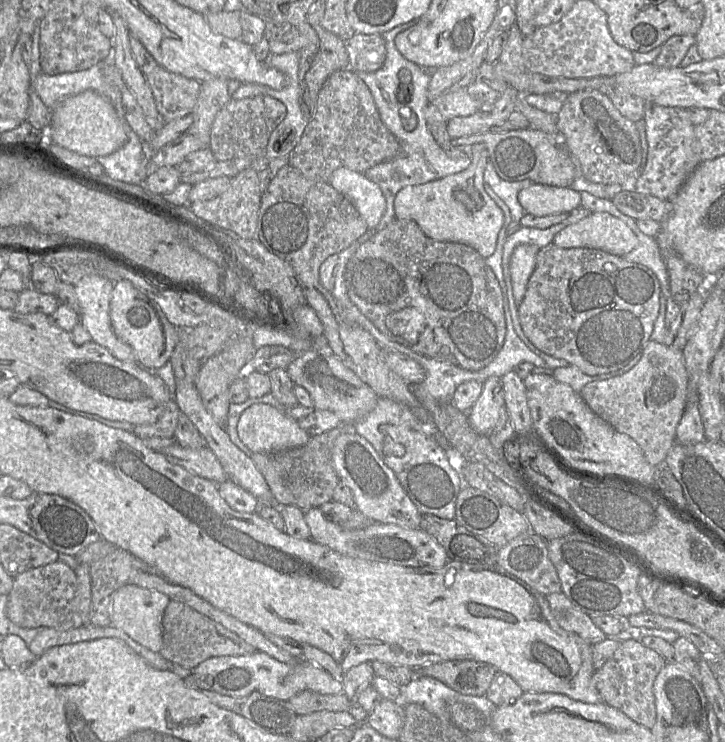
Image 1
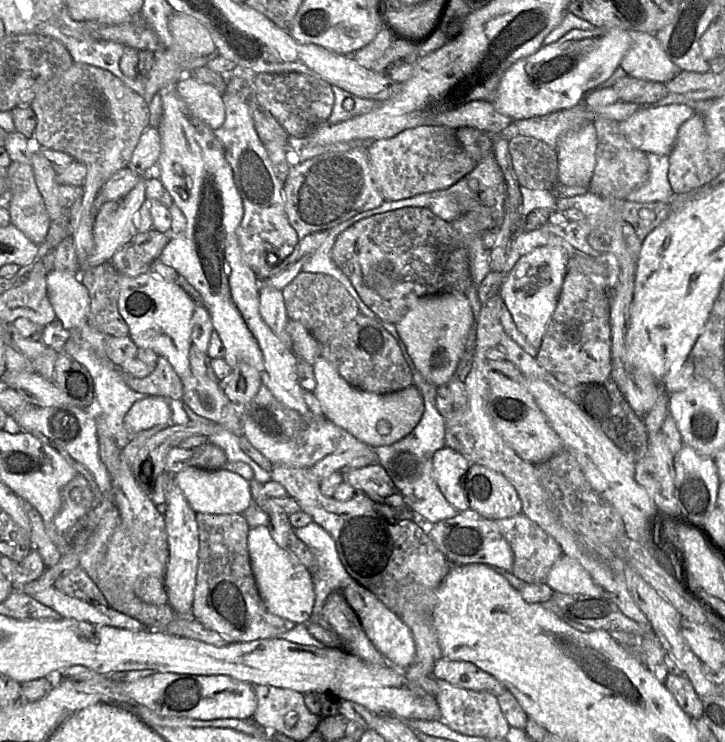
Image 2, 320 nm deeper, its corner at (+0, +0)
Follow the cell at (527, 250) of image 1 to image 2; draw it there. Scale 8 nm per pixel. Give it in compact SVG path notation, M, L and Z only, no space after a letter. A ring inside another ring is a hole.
M542 246L521 257L501 286L500 296L517 329L537 350L541 347L548 323L556 309L566 272L567 258L563 249L558 246Z

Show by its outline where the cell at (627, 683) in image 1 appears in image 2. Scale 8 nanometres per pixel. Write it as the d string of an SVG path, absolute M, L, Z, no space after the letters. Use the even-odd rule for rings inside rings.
M669 673L664 681L664 685L685 713L693 719L702 717L703 705L701 698L686 676Z

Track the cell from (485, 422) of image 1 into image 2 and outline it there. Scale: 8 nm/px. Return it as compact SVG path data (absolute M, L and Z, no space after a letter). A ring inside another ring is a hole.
M447 446L433 456L433 474L446 500L458 511L470 510L465 490L465 477L472 464L460 453Z

